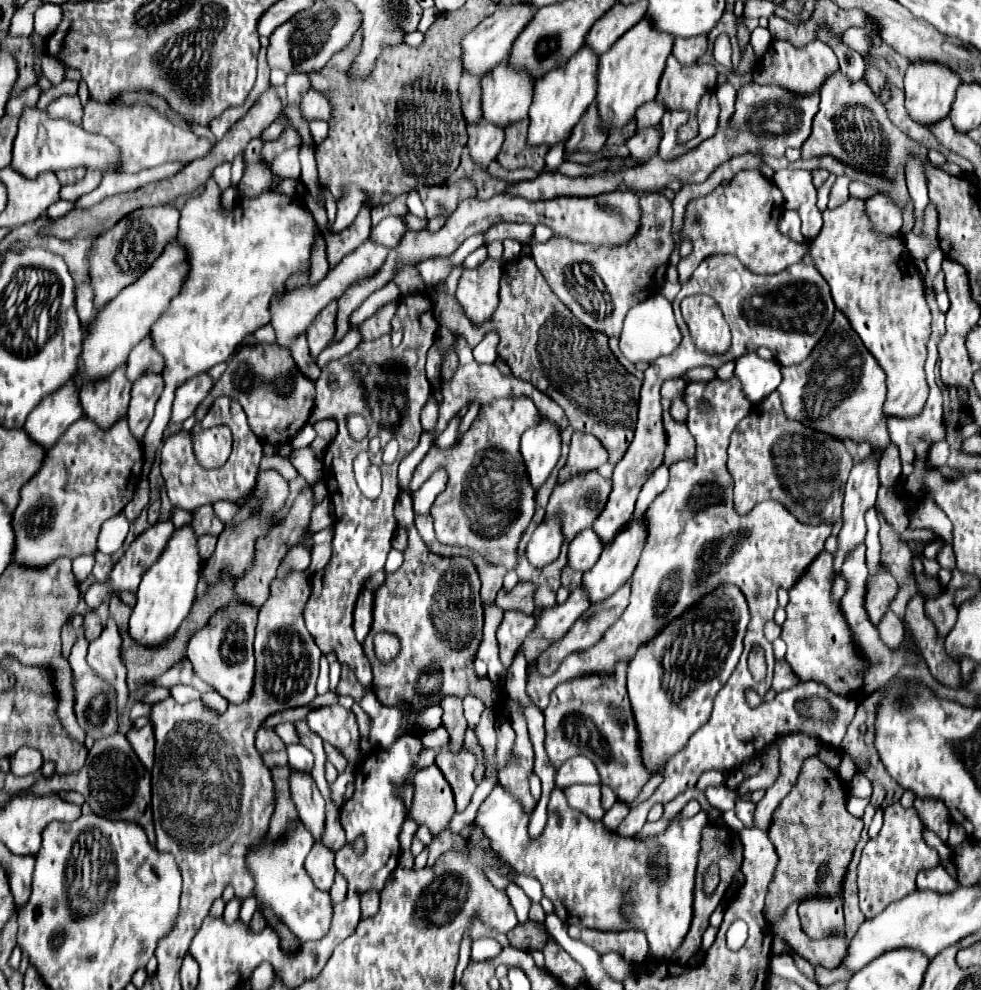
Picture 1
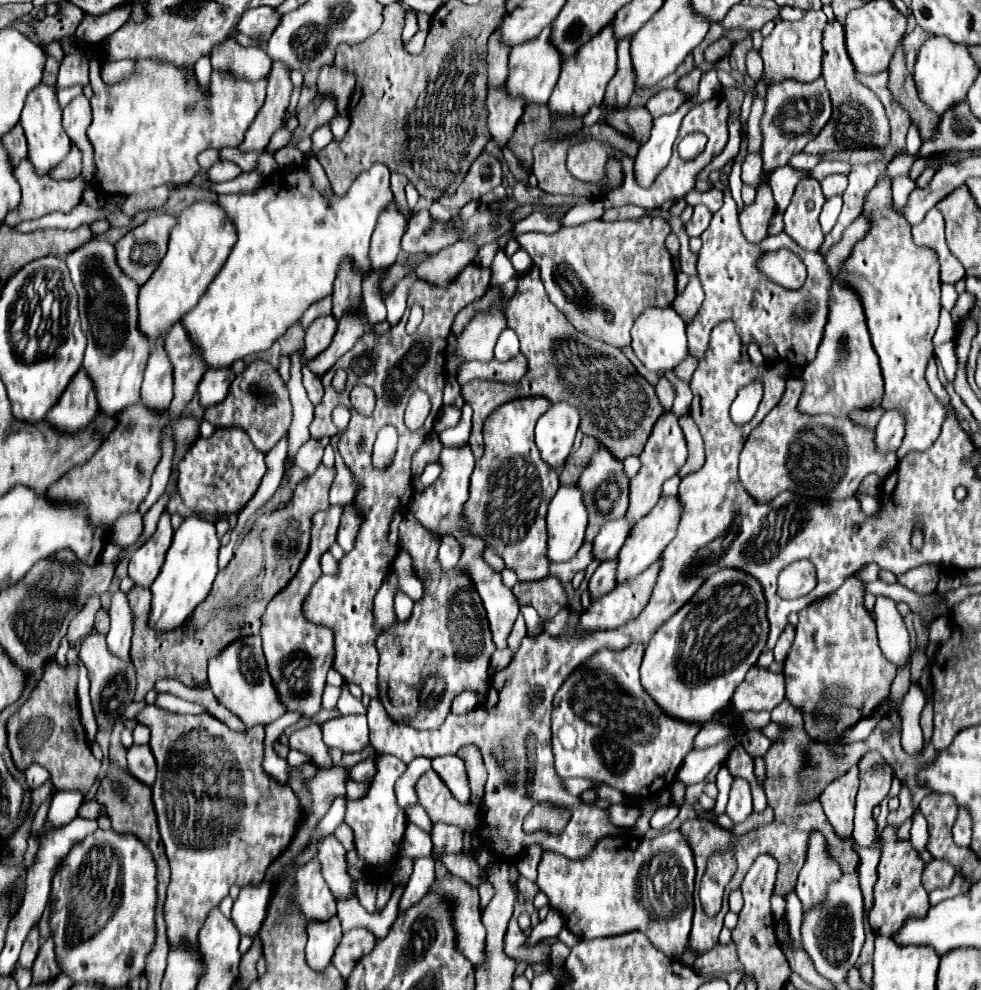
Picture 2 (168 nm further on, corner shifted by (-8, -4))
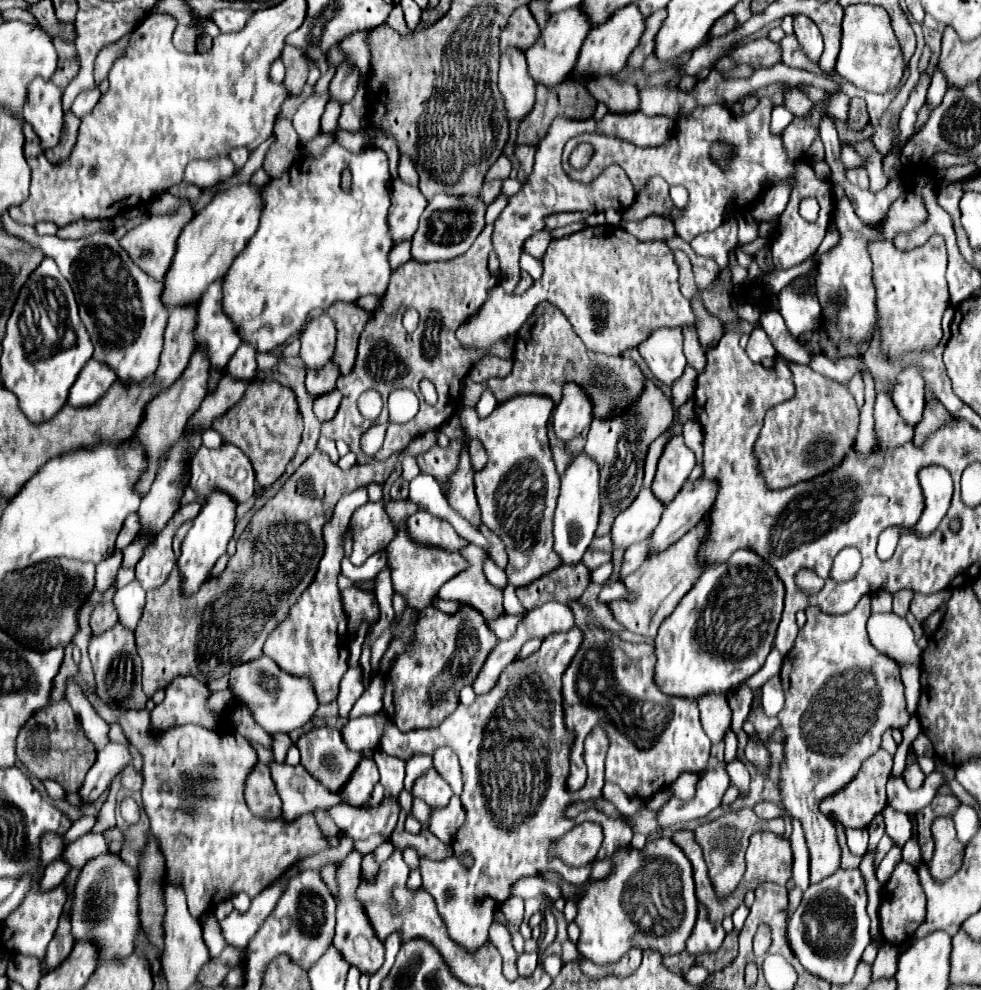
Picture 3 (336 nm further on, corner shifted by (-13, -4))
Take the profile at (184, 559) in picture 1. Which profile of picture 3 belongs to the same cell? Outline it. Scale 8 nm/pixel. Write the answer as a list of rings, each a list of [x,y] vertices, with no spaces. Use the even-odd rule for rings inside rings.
[[[210,492],[200,514],[194,518],[190,532],[182,542],[182,556],[178,558],[178,570],[184,576],[182,586],[188,594],[194,594],[208,580],[208,572],[212,570],[214,562],[222,554],[226,554],[228,540],[232,538],[234,526],[236,526],[236,506],[238,504],[236,504],[236,500],[232,500],[232,496],[228,496],[224,492]]]

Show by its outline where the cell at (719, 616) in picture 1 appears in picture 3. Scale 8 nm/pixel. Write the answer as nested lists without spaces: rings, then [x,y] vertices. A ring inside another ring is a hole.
[[[736,550],[728,560],[710,566],[698,578],[692,590],[678,602],[674,612],[662,622],[656,636],[656,684],[660,684],[660,690],[672,696],[690,696],[692,700],[708,692],[726,694],[738,688],[746,678],[764,666],[782,618],[782,608],[784,584],[778,578],[776,570],[754,550]]]

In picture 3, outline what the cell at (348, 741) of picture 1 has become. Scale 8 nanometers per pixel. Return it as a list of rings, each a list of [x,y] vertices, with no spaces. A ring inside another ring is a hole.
[[[384,712],[354,718],[342,728],[344,742],[348,744],[348,748],[352,748],[356,752],[362,752],[366,748],[374,750],[374,748],[378,748],[380,738],[384,734],[384,724],[386,724]]]

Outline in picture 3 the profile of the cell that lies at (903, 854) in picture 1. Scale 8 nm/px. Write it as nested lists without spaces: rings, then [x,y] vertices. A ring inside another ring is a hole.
[[[900,862],[896,866],[892,878],[882,886],[878,914],[880,914],[882,938],[886,942],[894,944],[894,946],[900,946],[904,940],[914,936],[916,928],[924,922],[924,918],[926,918],[926,896],[924,896],[924,890],[920,888],[918,874],[916,874],[916,870],[910,864]]]

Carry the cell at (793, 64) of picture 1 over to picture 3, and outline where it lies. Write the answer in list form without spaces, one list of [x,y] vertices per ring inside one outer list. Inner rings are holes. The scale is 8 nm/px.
[[[794,14],[792,18],[794,18],[794,34],[796,34],[798,42],[806,50],[808,58],[818,62],[818,58],[822,54],[822,34],[820,34],[818,26],[804,14]]]

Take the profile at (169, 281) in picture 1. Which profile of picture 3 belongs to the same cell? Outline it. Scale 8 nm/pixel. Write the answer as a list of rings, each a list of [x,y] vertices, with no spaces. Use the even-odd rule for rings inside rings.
[[[250,182],[238,184],[218,192],[214,200],[200,214],[196,214],[188,222],[188,226],[184,226],[178,240],[176,256],[166,274],[164,304],[168,308],[200,300],[208,284],[224,278],[232,260],[244,250],[252,234],[258,230],[262,212],[260,204],[264,204],[260,186],[254,186]]]

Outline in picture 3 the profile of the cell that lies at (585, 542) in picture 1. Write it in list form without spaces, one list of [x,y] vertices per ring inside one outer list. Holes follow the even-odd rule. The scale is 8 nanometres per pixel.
[[[642,488],[638,498],[614,520],[612,542],[614,548],[628,548],[634,542],[640,542],[656,530],[664,504],[656,500],[650,488]]]

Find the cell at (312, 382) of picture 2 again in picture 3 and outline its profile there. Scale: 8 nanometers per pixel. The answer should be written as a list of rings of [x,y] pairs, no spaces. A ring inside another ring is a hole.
[[[334,390],[328,396],[320,396],[320,400],[314,400],[314,412],[320,422],[328,422],[336,416],[338,406],[340,406],[340,392]]]

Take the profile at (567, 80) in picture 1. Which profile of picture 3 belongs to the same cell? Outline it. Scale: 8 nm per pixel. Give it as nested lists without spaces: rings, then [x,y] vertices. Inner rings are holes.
[[[628,4],[628,6],[620,8],[618,12],[614,12],[606,22],[594,26],[588,32],[588,36],[582,44],[576,68],[572,72],[572,78],[584,82],[588,76],[598,76],[604,72],[610,74],[610,72],[622,70],[626,66],[628,56],[632,54],[632,50],[640,42],[640,36],[644,34],[644,30],[646,30],[646,16],[640,12],[638,4]]]

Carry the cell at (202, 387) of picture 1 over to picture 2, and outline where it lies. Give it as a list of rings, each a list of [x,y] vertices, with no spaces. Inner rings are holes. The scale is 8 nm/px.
[[[219,368],[219,372],[211,372],[207,370],[197,386],[197,394],[199,394],[199,404],[203,408],[209,408],[211,404],[217,404],[219,400],[223,400],[229,392],[231,380],[235,378],[235,374],[231,372],[231,368]]]

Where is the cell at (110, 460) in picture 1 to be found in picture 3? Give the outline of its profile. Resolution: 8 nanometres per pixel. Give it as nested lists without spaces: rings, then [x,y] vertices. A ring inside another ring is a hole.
[[[200,344],[194,350],[190,364],[182,372],[182,376],[172,384],[172,388],[166,388],[164,392],[160,392],[160,396],[156,400],[152,400],[152,404],[148,404],[148,412],[144,416],[144,428],[140,428],[140,432],[136,432],[136,438],[140,438],[140,442],[148,454],[148,462],[150,462],[148,472],[140,480],[142,494],[148,492],[148,488],[152,486],[152,476],[156,476],[156,460],[178,440],[180,432],[184,432],[184,428],[188,424],[188,418],[200,408],[200,402],[206,398],[208,378],[210,378],[208,350],[204,348],[204,344]]]

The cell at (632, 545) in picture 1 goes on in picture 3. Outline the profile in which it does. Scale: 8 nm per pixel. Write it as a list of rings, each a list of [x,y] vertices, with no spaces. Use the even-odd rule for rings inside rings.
[[[694,480],[686,482],[678,496],[666,504],[664,516],[652,534],[650,554],[666,550],[670,544],[680,540],[690,528],[694,528],[712,508],[718,494],[714,480]]]

